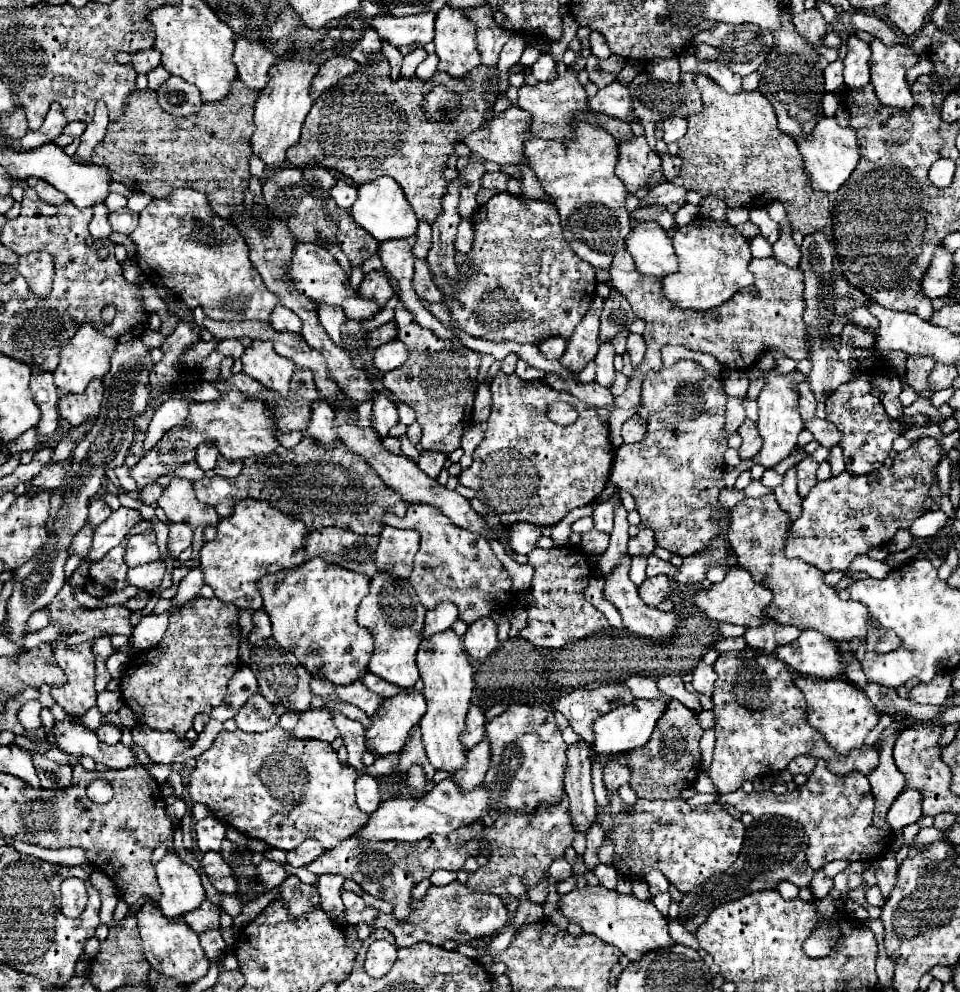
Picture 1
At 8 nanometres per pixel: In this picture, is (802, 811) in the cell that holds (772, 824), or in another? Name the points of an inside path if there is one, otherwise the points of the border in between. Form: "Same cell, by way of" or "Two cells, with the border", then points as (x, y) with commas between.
Two cells, with the border (755, 819), (763, 815), (780, 815), (790, 817), (802, 823), (805, 833), (807, 833), (809, 838), (806, 858), (814, 870)

